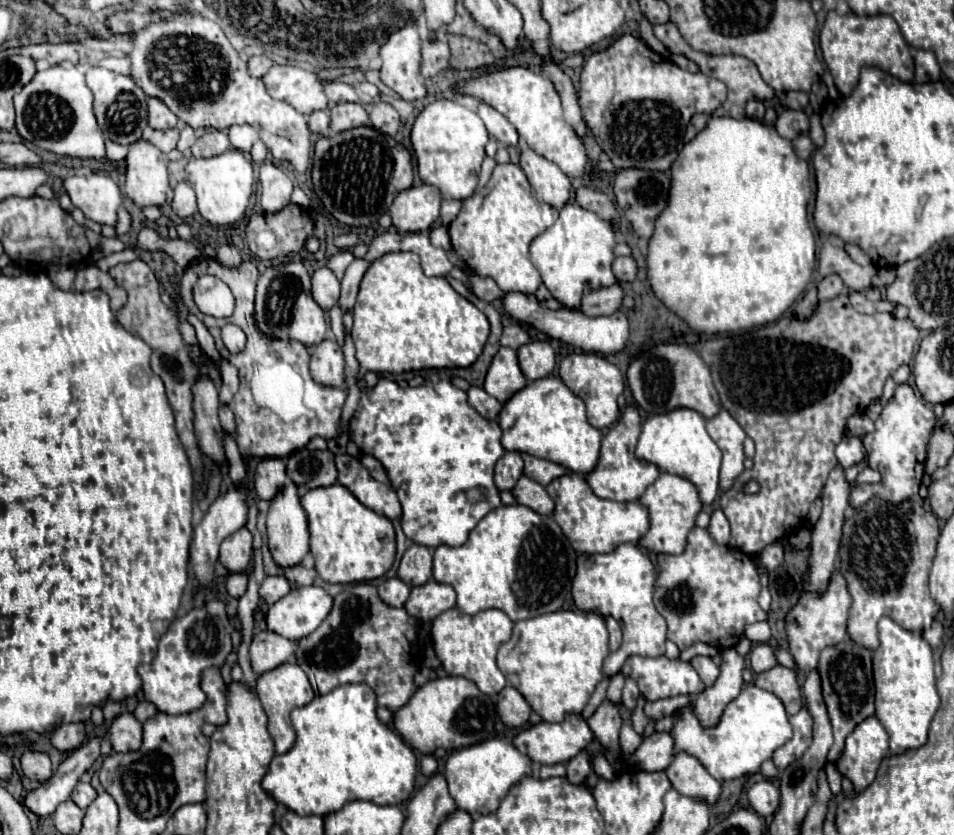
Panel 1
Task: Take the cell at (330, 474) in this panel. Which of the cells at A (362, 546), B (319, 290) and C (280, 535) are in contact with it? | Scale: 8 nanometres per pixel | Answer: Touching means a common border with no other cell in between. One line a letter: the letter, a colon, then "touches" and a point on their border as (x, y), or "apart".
A: touches (319, 486)
B: apart
C: touches (296, 485)

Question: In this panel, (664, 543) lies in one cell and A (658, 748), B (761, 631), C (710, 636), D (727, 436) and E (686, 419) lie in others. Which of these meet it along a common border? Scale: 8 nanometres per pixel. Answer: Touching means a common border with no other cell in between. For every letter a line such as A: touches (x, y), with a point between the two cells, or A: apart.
A: apart
B: apart
C: touches (682, 551)
D: apart
E: touches (689, 481)

